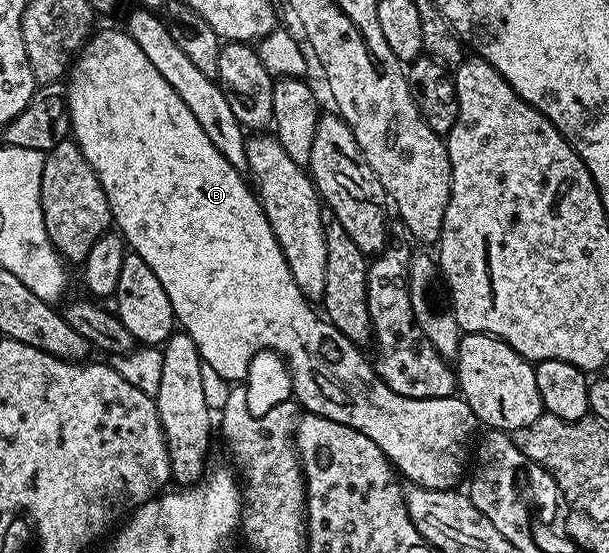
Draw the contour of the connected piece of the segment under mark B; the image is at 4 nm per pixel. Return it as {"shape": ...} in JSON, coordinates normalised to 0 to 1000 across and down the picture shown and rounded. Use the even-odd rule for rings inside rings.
{"shape":[[[202,51],[177,52],[172,60],[159,58],[146,65],[138,76],[138,87],[131,90],[108,139],[108,166],[112,170],[112,206],[118,224],[115,241],[126,262],[131,264],[135,280],[141,280],[141,295],[154,302],[161,324],[167,331],[167,345],[174,345],[177,373],[184,383],[184,396],[189,412],[199,429],[204,430],[209,448],[218,458],[225,458],[233,468],[240,468],[240,483],[259,497],[259,512],[266,512],[266,526],[273,526],[273,541],[279,541],[284,575],[292,582],[294,593],[319,613],[319,620],[328,637],[328,651],[337,660],[351,664],[365,685],[378,693],[394,693],[402,687],[412,651],[420,638],[433,633],[447,633],[460,640],[471,655],[473,667],[479,676],[479,709],[494,741],[529,750],[535,758],[548,758],[548,765],[562,765],[568,772],[581,772],[581,779],[594,779],[601,794],[612,797],[644,835],[652,857],[658,864],[668,866],[678,877],[691,877],[701,884],[749,884],[754,879],[755,861],[764,855],[772,841],[772,814],[778,805],[778,792],[783,788],[782,774],[785,763],[778,743],[768,734],[760,716],[744,714],[739,718],[721,718],[719,722],[680,722],[667,714],[654,714],[654,707],[640,707],[634,693],[617,675],[617,662],[609,651],[596,646],[593,626],[576,617],[562,599],[547,591],[545,582],[534,577],[524,564],[517,566],[514,553],[504,537],[489,526],[489,512],[483,512],[483,497],[476,497],[476,483],[470,483],[470,468],[463,461],[463,447],[456,447],[456,432],[450,432],[450,418],[437,396],[433,378],[427,371],[427,358],[420,354],[415,336],[404,325],[402,315],[388,306],[345,259],[345,244],[332,237],[325,215],[312,208],[312,193],[299,186],[299,179],[266,143],[266,136],[240,107],[233,85],[220,78],[220,71]]]}

